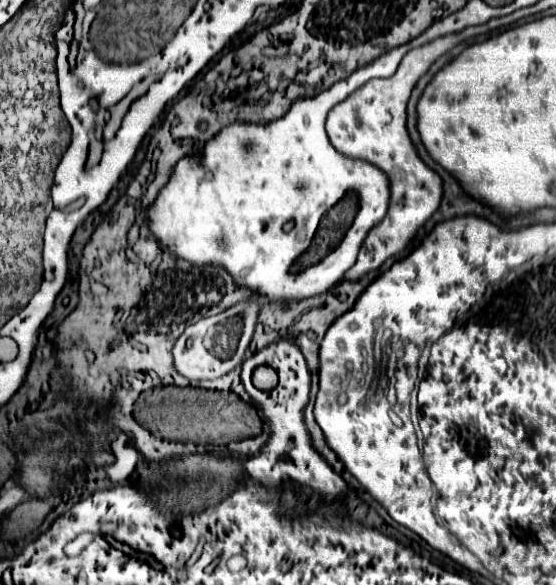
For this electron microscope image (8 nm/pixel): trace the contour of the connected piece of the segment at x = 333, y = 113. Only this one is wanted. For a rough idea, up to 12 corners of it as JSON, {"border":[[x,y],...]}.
{"border":[[489,25],[443,35],[329,111],[337,151],[385,171],[389,215],[343,281],[405,251],[439,209],[441,179],[405,127],[439,55]]}

